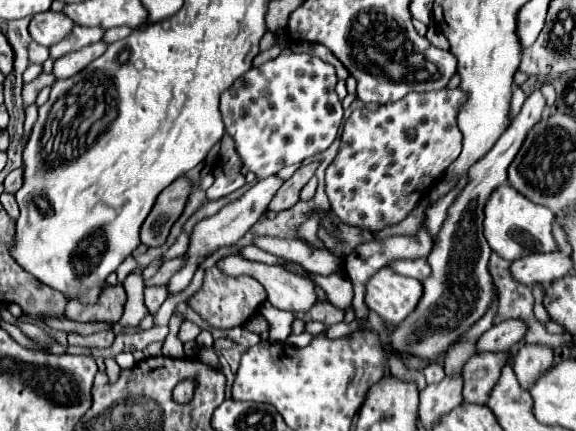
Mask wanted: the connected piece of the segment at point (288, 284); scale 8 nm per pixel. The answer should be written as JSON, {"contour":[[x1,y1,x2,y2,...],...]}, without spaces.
{"contour":[[227,256,217,266,221,272,231,276,247,274,259,280,267,290,269,302,281,310,307,312,317,302,317,292,313,282,285,268,251,262,241,256]]}

